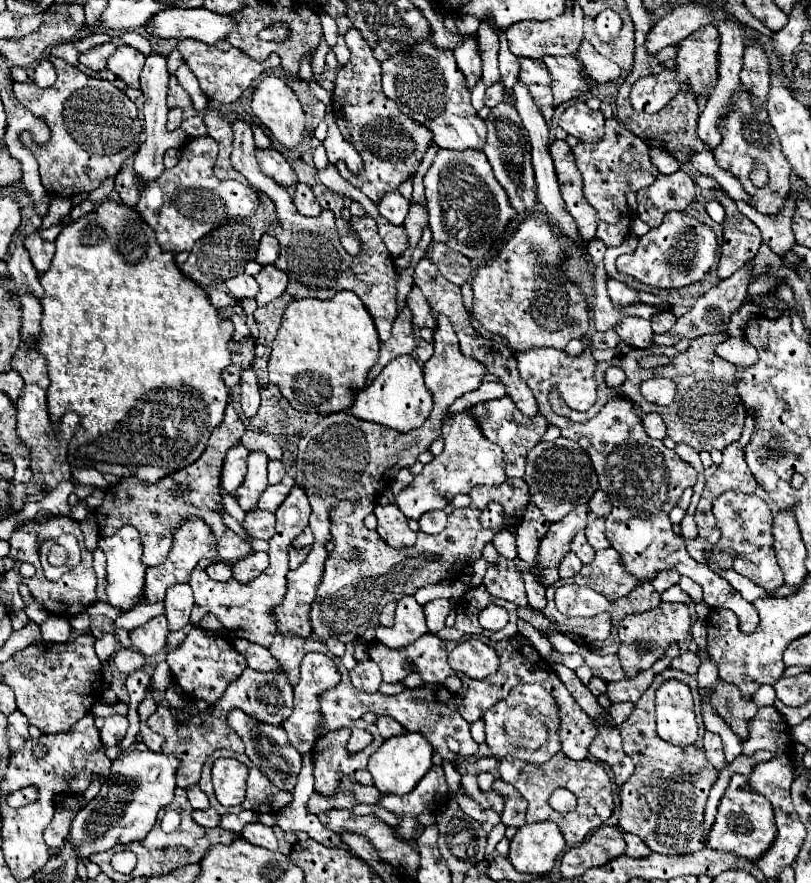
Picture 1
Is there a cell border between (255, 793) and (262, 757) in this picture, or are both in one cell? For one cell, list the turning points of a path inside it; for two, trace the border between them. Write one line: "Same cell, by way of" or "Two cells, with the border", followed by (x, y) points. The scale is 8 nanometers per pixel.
Two cells, with the border (245, 754), (262, 773), (267, 774), (274, 785), (277, 785), (280, 789), (292, 792)

